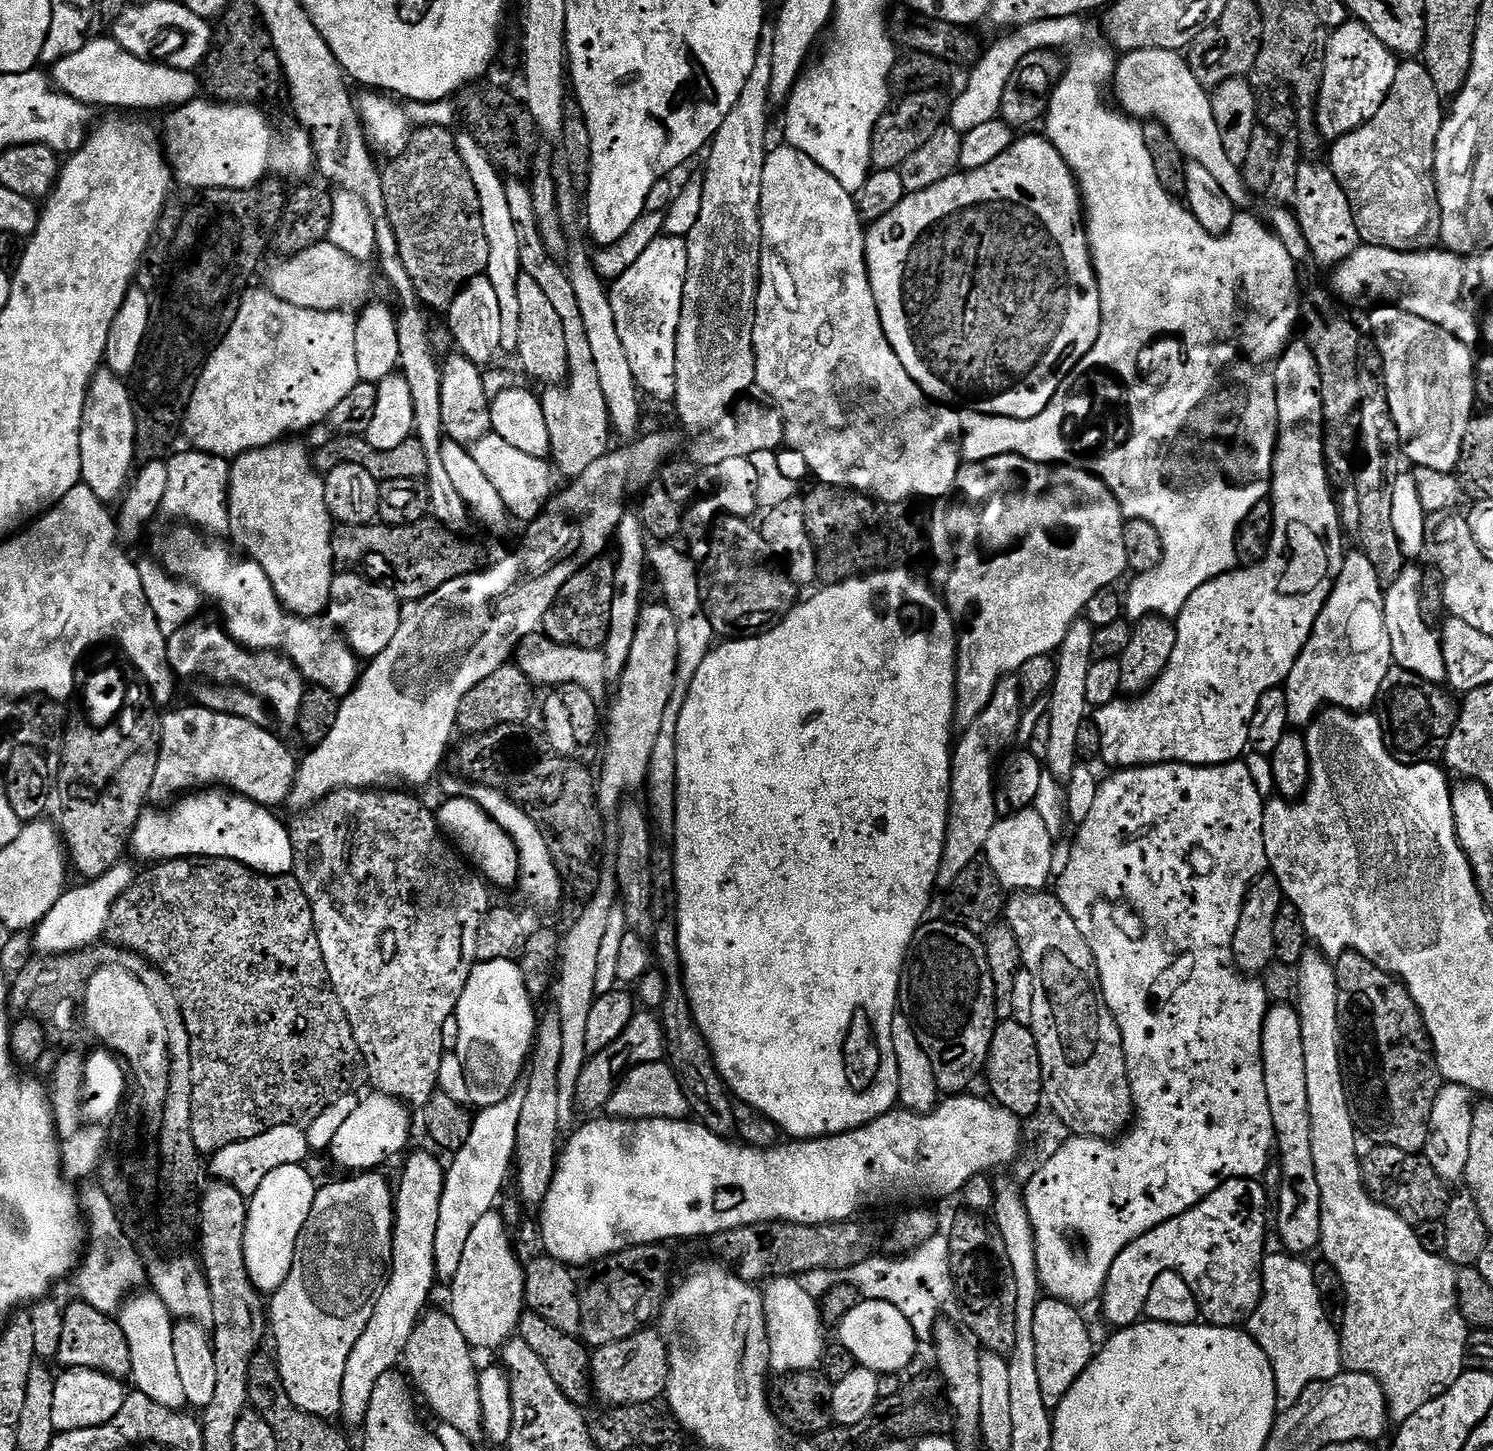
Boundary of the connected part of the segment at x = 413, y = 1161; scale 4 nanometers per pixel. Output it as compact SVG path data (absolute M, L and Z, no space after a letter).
M416 1152L404 1164L404 1173L400 1176L400 1188L394 1192L394 1227L392 1229L392 1271L388 1273L388 1285L378 1298L378 1306L374 1306L374 1314L370 1322L366 1322L366 1330L362 1330L362 1338L354 1342L354 1350L350 1350L350 1358L346 1362L346 1374L342 1374L342 1406L340 1416L350 1427L359 1429L370 1409L370 1398L373 1397L374 1382L387 1371L395 1369L401 1363L402 1353L410 1338L411 1330L420 1321L429 1307L428 1295L432 1287L438 1284L436 1275L436 1259L434 1258L434 1234L438 1230L438 1206L442 1202L444 1189L445 1165L439 1164L428 1152Z

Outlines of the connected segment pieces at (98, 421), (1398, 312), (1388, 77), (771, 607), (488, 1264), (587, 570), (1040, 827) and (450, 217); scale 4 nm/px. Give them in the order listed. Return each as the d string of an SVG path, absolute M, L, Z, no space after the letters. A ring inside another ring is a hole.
M107 370L97 371L88 385L88 397L84 403L84 417L80 427L80 449L82 450L82 474L80 479L98 498L105 502L119 501L125 495L133 475L132 463L137 463L136 454L136 419L132 409L132 392L121 377Z
M1376 306L1372 312L1372 332L1378 350L1384 359L1386 370L1386 390L1390 398L1390 410L1398 426L1402 452L1417 468L1442 470L1455 473L1462 454L1462 438L1466 438L1466 426L1473 418L1477 407L1476 398L1476 360L1473 349L1462 343L1454 334L1418 318L1395 306Z
M1349 22L1335 29L1328 37L1328 49L1324 55L1324 73L1320 79L1320 93L1316 95L1314 101L1316 130L1321 137L1325 141L1335 142L1339 136L1344 136L1370 122L1370 118L1378 114L1382 102L1386 102L1394 86L1397 67L1397 53L1391 52L1365 24Z
M721 515L713 524L708 556L702 562L704 610L713 633L722 638L759 635L785 618L800 598L799 585L783 569L772 567L772 548L759 529L750 524L743 517Z
M493 1210L486 1214L470 1230L470 1238L466 1242L466 1251L462 1254L462 1263L458 1266L458 1274L450 1282L452 1288L451 1316L462 1330L466 1342L471 1344L473 1349L496 1348L508 1343L513 1339L514 1333L520 1327L520 1318L526 1311L526 1299L524 1296L524 1270L525 1265L520 1264L516 1252L512 1249L512 1240L508 1237L509 1225L505 1224L503 1215Z
M608 558L591 560L586 567L578 570L578 574L562 586L558 598L554 598L554 606L550 606L542 625L543 635L559 644L570 644L573 648L603 649L610 626L613 571L613 561Z
M1029 806L1023 810L1013 811L1012 816L997 819L994 830L990 830L990 838L986 838L983 855L994 866L994 874L998 874L1000 885L1005 890L1018 892L1039 892L1047 889L1048 879L1053 879L1052 844L1054 837L1046 828L1041 815Z
M426 125L417 127L409 135L408 145L401 156L387 161L388 169L385 167L382 172L382 190L386 198L386 214L390 226L394 230L394 238L398 238L398 254L402 258L402 266L406 266L406 274L410 274L410 282L414 282L416 297L420 299L421 305L425 309L440 308L447 310L452 305L454 298L460 293L464 285L469 284L476 276L483 276L488 270L488 259L490 258L490 246L486 242L486 230L482 226L482 214L480 213L480 203L478 202L478 190L474 190L474 182L462 162L462 158L456 149L456 136L447 128L439 128L436 125Z

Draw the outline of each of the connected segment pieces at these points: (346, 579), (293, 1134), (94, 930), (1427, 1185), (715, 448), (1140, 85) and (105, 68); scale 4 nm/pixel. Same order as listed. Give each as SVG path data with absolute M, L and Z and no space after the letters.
M344 570L341 573L341 576L339 573L332 578L330 602L326 609L327 619L343 633L357 657L371 658L382 654L382 650L390 646L394 634L398 634L401 600L386 585L377 584L355 570Z
M301 1125L274 1126L266 1130L266 1134L258 1134L258 1138L246 1138L215 1152L211 1157L211 1175L234 1185L245 1198L251 1198L256 1195L258 1186L262 1186L266 1174L278 1170L278 1166L303 1165L307 1156L310 1156L307 1131Z
M127 862L115 864L97 880L81 883L81 888L69 887L54 902L50 914L34 929L34 948L46 956L60 956L63 952L78 952L81 948L93 947L107 933L108 919L118 897L132 885L134 871Z
M1382 1144L1373 1147L1363 1157L1362 1171L1371 1196L1378 1203L1400 1213L1409 1224L1417 1226L1431 1220L1444 1219L1450 1199L1450 1184L1449 1181L1443 1180L1438 1170L1434 1170L1427 1155L1398 1150L1389 1144Z
M741 399L727 416L695 437L690 456L697 465L719 466L726 458L750 458L758 454L758 450L776 452L784 444L783 416L771 403L748 399Z
M1140 49L1123 53L1116 62L1115 88L1115 103L1127 115L1140 122L1166 126L1185 161L1204 167L1222 185L1222 190L1226 190L1226 198L1230 198L1237 209L1247 209L1244 207L1250 193L1244 173L1241 165L1230 162L1222 146L1222 134L1218 131L1218 122L1214 122L1209 89L1202 87L1198 78L1194 78L1194 70L1190 70L1187 59L1179 51Z
M111 38L89 39L77 53L62 58L56 64L51 65L50 79L57 92L65 92L70 98L82 102L85 106L97 104L100 108L164 108L171 110L180 107L181 104L188 104L197 99L202 84L195 71L174 69L167 62L156 64L152 60L134 58L118 42Z

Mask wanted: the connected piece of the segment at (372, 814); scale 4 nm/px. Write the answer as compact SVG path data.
M339 788L336 792L324 797L315 806L301 811L297 815L300 817L293 824L290 824L292 849L296 855L294 875L312 907L312 917L316 923L316 933L322 950L322 958L326 962L328 979L332 991L340 999L340 1005L343 1006L344 1012L348 1015L352 1033L358 1042L358 1050L364 1055L366 1076L372 1079L372 1084L376 1087L373 1089L379 1095L394 1096L405 1105L420 1110L423 1109L424 1103L438 1091L439 1066L446 1053L442 1042L442 1028L448 1018L456 1015L458 998L462 998L462 990L466 986L473 968L478 963L476 958L478 930L482 926L484 915L488 913L490 907L490 901L488 901L490 888L461 859L455 847L446 842L440 831L440 826L436 822L436 813L431 807L428 809L422 801L415 800L414 797L407 796L404 792L388 791L392 790Z

